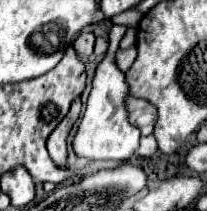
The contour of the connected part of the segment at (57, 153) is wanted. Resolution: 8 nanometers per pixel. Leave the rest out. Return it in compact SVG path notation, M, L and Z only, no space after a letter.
M75 100L71 104L71 110L69 114L61 120L61 124L51 132L49 140L47 140L47 150L49 150L49 156L53 158L53 162L59 166L59 168L67 168L67 138L69 138L69 132L73 128L73 124L77 122L79 118L79 110L81 110L81 102Z

